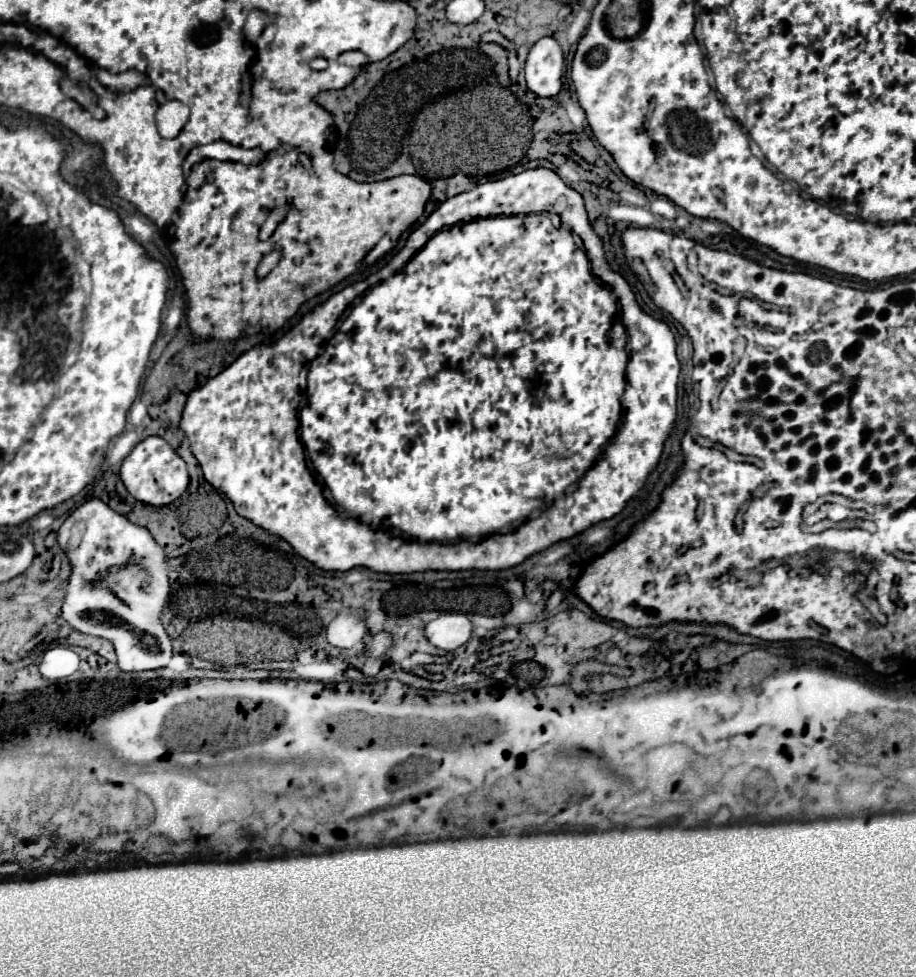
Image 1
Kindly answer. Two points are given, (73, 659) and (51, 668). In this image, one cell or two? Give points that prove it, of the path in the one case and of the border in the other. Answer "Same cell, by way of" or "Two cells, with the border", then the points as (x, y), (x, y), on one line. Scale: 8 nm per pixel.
Same cell, by way of (62, 662)

